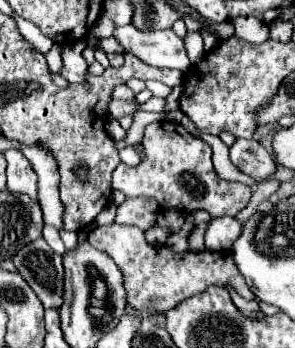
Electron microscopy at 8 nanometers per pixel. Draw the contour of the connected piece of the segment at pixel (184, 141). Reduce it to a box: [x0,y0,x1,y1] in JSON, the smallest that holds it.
[113,121,251,217]

